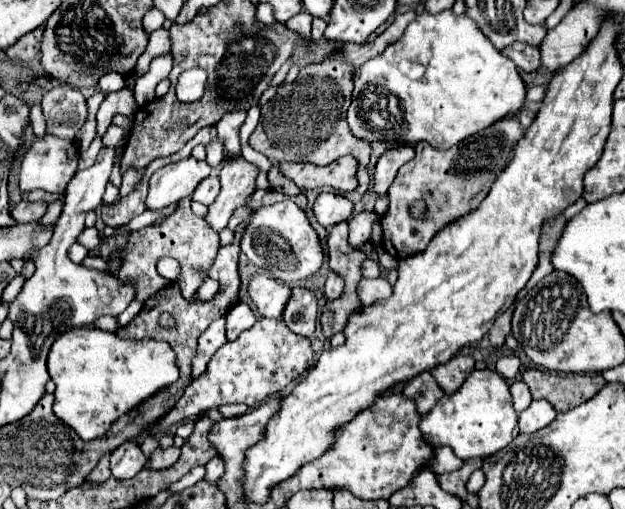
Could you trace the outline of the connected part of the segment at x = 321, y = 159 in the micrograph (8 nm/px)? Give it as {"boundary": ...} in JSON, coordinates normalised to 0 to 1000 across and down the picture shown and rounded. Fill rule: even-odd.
{"boundary":[[[634,39],[598,79],[586,83],[579,90],[573,86],[550,86],[538,106],[525,110],[512,126],[496,126],[493,134],[483,134],[477,153],[464,165],[454,165],[445,173],[442,189],[419,208],[416,240],[410,255],[400,267],[400,287],[422,306],[435,314],[438,326],[448,322],[448,314],[464,318],[499,318],[509,326],[531,322],[538,310],[563,303],[573,318],[573,369],[566,377],[550,377],[550,385],[563,397],[576,393],[592,361],[592,346],[586,338],[589,310],[592,310],[592,279],[570,271],[554,240],[554,216],[560,204],[563,185],[563,153],[566,153],[566,130],[582,126],[586,118],[611,106],[621,86],[634,83],[640,67],[646,63],[646,51],[640,51],[640,39]]]}

